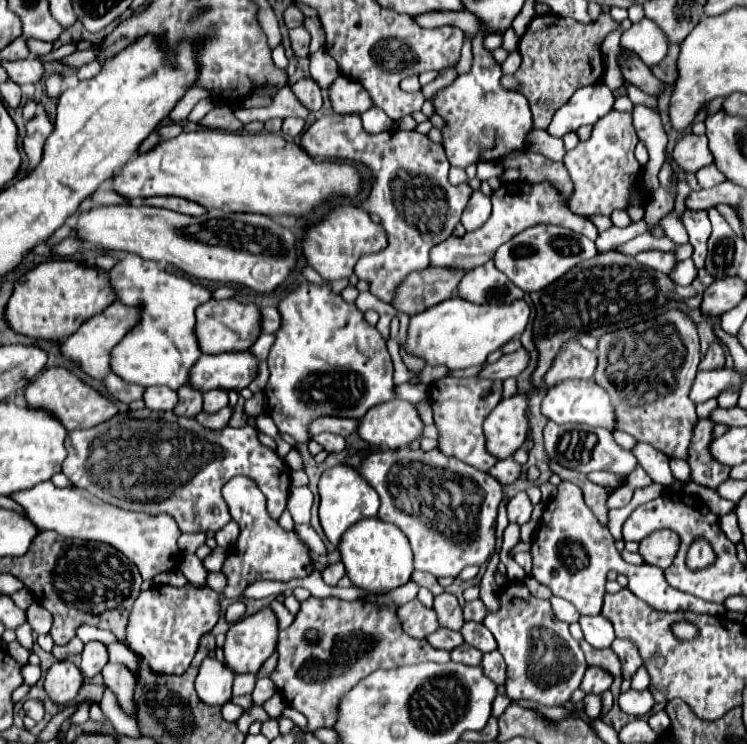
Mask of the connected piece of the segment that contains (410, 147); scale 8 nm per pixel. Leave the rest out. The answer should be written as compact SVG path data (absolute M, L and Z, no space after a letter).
M358 112L344 114L344 116L342 114L322 116L308 130L302 132L300 142L308 154L322 156L322 158L340 158L340 160L350 160L350 162L364 162L366 166L370 166L370 170L374 174L372 194L362 204L362 208L366 212L378 214L382 218L382 226L388 232L388 246L382 252L368 254L366 258L360 258L360 262L356 264L356 276L370 284L370 292L374 296L378 296L384 302L392 302L394 288L404 280L404 276L414 272L414 270L428 268L430 248L452 234L454 226L458 224L458 220L460 220L460 216L462 216L462 212L470 200L472 188L468 184L452 186L448 182L450 164L446 162L444 148L440 144L432 142L426 134L420 134L416 130L386 130L380 134L370 134L362 128Z

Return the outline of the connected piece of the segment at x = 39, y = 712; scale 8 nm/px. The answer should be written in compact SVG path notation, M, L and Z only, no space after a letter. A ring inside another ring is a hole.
M26 700L26 702L24 702L24 712L26 712L34 722L40 722L42 716L44 716L44 706L42 706L42 702L38 702L38 700Z

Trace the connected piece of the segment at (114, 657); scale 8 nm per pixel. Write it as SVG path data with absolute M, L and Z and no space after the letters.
M114 642L107 646L107 650L109 654L109 662L124 664L132 674L138 674L138 672L140 672L136 654L132 654L125 645L120 642Z

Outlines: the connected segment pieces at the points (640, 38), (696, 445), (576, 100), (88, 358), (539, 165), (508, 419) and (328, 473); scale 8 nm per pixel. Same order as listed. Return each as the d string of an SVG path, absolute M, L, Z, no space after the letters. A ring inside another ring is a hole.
M646 18L638 24L632 24L632 28L622 34L622 46L634 50L650 68L667 55L669 48L662 30L658 30L658 26Z
M698 420L696 428L694 428L692 450L690 450L688 464L692 468L692 480L694 482L716 489L720 485L720 482L724 482L728 478L730 466L720 464L710 454L710 444L714 440L712 430L714 430L714 422L710 422L710 420Z
M604 80L584 86L576 90L562 108L558 108L548 126L548 132L562 138L566 132L578 130L582 124L598 122L604 114L608 114L608 110L612 110L612 106L614 94Z
M120 302L110 304L102 314L96 314L92 318L88 318L76 334L72 334L66 342L60 344L60 354L70 360L70 362L78 362L78 366L82 368L84 374L88 374L90 378L104 378L104 374L110 372L110 362L108 362L108 354L112 350L112 346L116 346L116 342L134 326L134 322L138 322L138 310L124 306Z
M524 150L524 154L508 154L508 158L504 158L502 164L506 170L518 170L520 180L528 184L552 182L554 188L564 196L566 202L572 196L574 184L570 182L570 174L564 162L554 162L550 158L544 158L538 152Z
M516 392L512 398L502 400L486 418L484 434L490 454L504 460L512 456L530 434L528 420L528 396Z
M338 464L334 468L324 470L324 474L322 474L320 482L318 482L318 492L320 492L320 524L324 528L324 534L326 534L328 542L334 548L340 544L342 534L350 526L354 526L362 518L372 518L372 516L378 514L380 500L378 500L376 490L368 482L364 482L360 478L358 470L354 470L350 466ZM366 508L368 508L368 512L366 512Z

